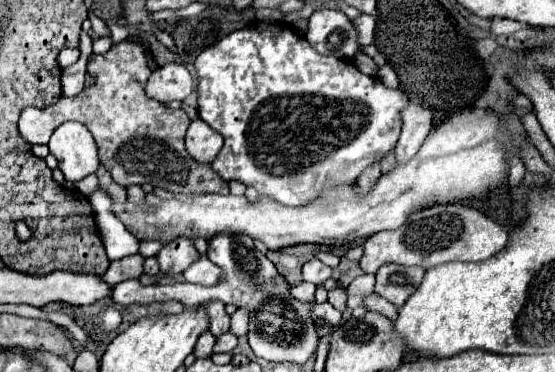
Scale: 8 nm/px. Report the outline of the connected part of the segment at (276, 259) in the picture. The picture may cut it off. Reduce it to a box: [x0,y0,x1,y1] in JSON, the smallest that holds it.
[266,244,320,286]

